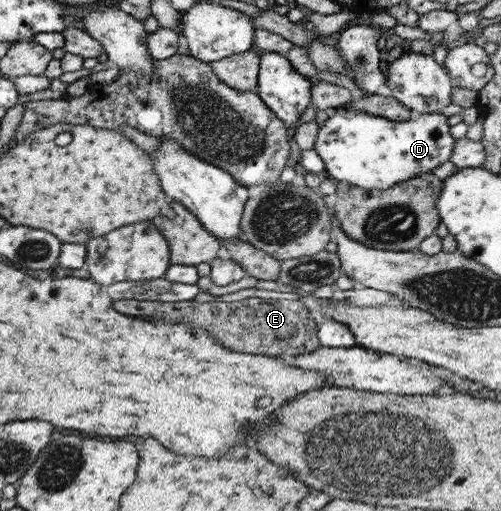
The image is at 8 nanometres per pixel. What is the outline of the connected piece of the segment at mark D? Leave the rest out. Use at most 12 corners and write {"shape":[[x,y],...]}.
{"shape":[[347,105],[313,144],[325,176],[387,189],[447,161],[437,112],[391,121]]}

